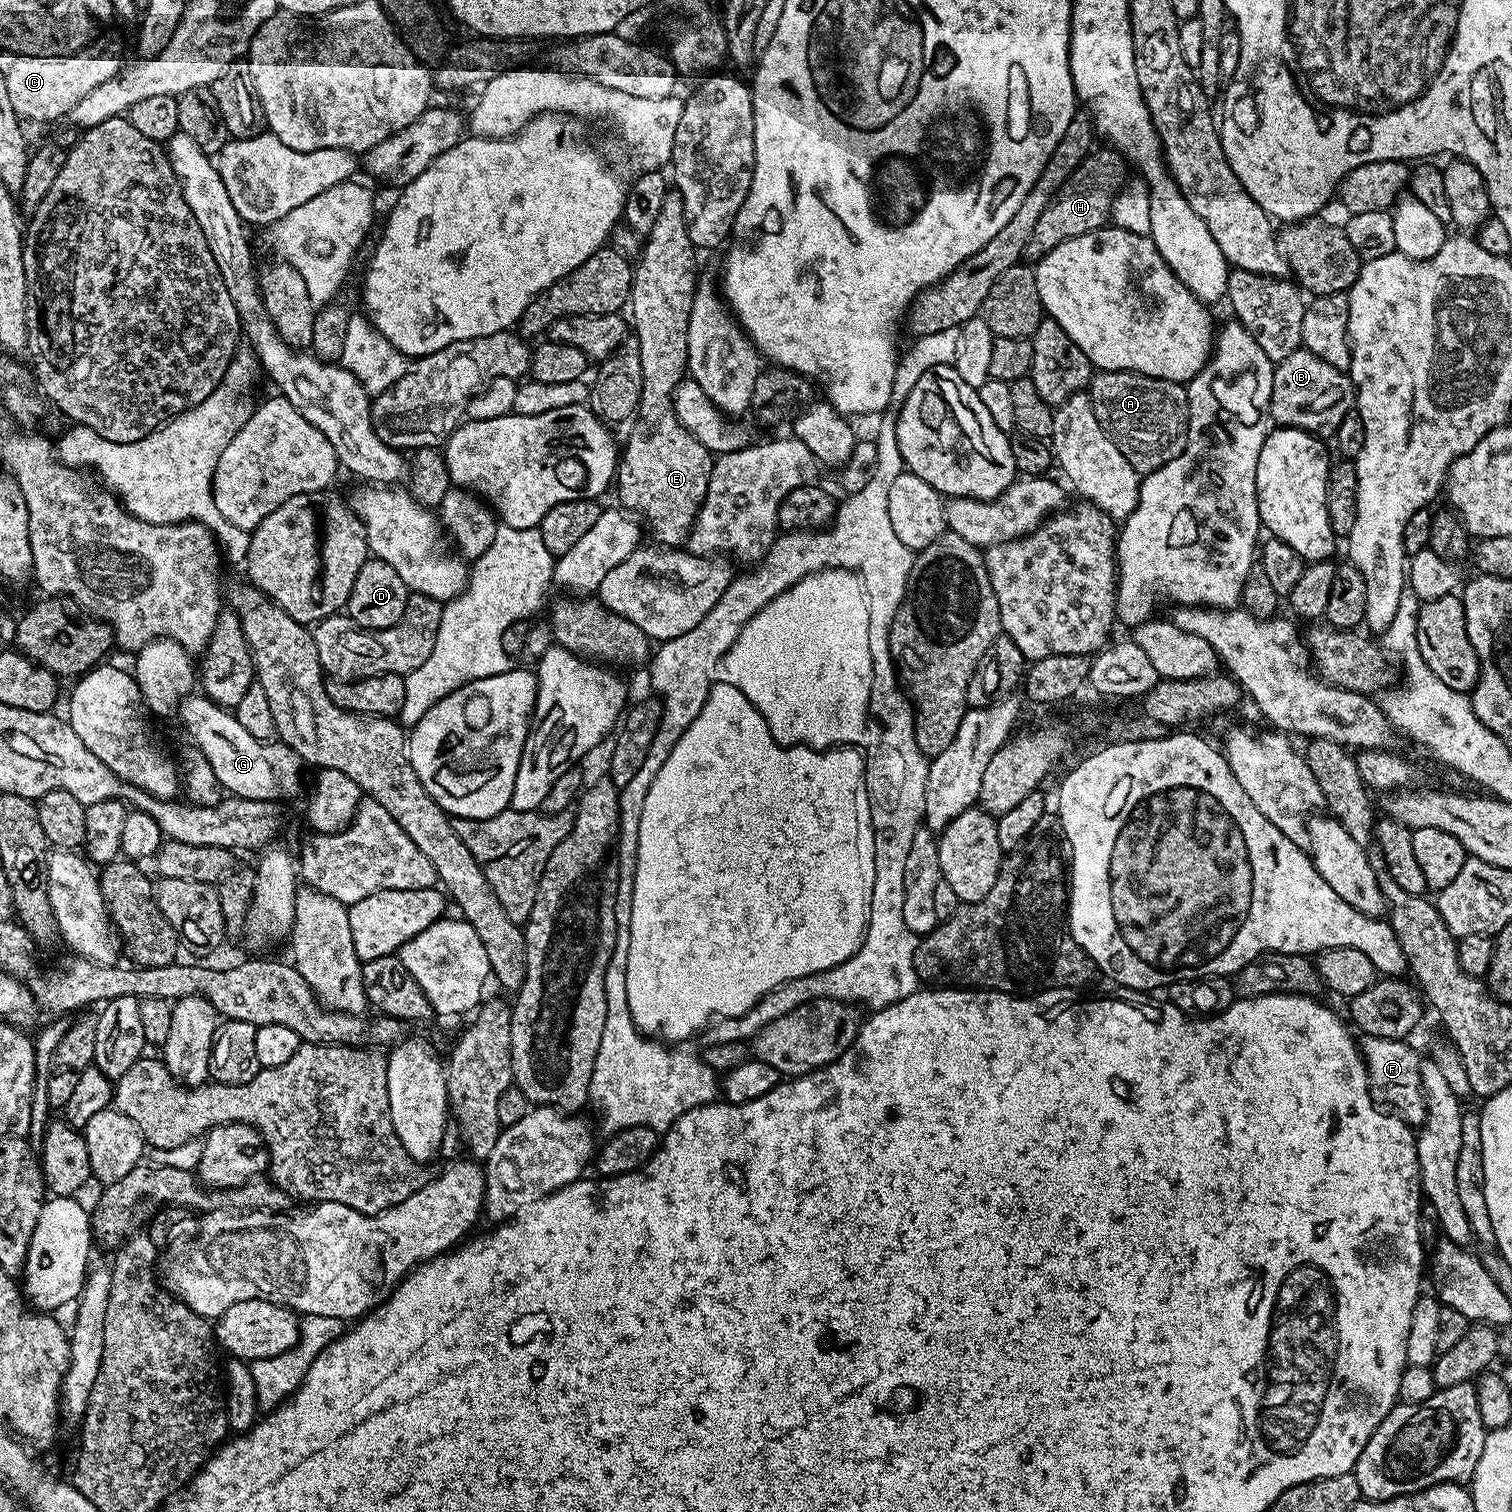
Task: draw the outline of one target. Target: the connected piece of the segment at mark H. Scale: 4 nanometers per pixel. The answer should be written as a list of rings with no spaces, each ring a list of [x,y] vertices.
[[[1104,146],[1104,149],[1093,150],[1088,153],[1080,162],[1079,168],[1075,168],[1070,174],[1070,178],[1053,196],[1052,201],[1042,210],[1042,216],[1038,218],[1038,223],[1034,225],[1032,237],[1028,242],[1026,256],[1029,261],[1035,262],[1042,259],[1050,250],[1054,250],[1054,246],[1058,246],[1062,242],[1066,242],[1070,238],[1078,238],[1087,232],[1097,232],[1109,223],[1112,214],[1112,203],[1117,192],[1124,187],[1126,183],[1126,175],[1124,176],[1124,168],[1126,169],[1126,161],[1119,152],[1111,147]]]

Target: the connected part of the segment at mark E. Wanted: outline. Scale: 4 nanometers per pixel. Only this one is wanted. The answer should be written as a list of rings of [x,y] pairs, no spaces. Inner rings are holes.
[[[669,190],[663,199],[662,210],[659,210],[653,229],[643,241],[632,273],[630,324],[642,354],[641,402],[634,430],[628,440],[623,441],[622,455],[619,457],[614,477],[615,491],[620,491],[619,503],[625,509],[628,507],[630,511],[637,512],[646,528],[648,523],[648,528],[656,539],[653,541],[660,546],[680,546],[687,541],[688,531],[691,530],[698,510],[706,498],[714,463],[713,453],[696,440],[690,430],[684,428],[673,408],[676,387],[685,379],[688,370],[688,323],[698,283],[696,256],[698,249],[690,242],[690,234],[686,230],[686,214],[680,193]]]

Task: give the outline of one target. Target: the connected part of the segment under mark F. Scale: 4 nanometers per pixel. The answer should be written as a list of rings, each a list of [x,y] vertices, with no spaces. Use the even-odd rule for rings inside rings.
[[[1361,1035],[1358,1047],[1368,1071],[1368,1087],[1371,1088],[1373,1097],[1407,1124],[1413,1126],[1423,1124],[1426,1116],[1426,1098],[1420,1073],[1422,1056],[1419,1056],[1408,1042],[1390,1038]]]

